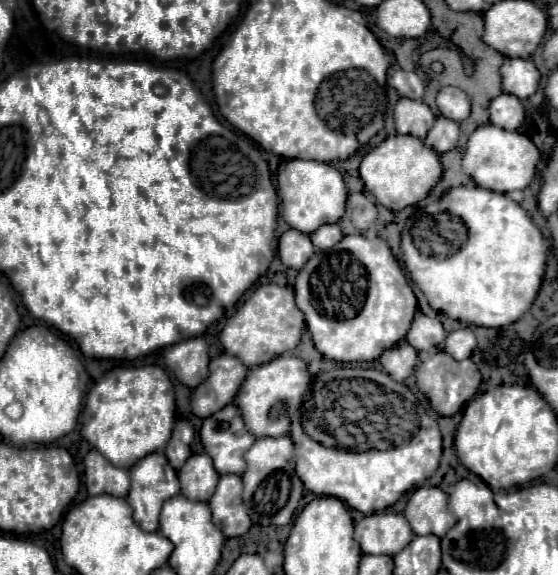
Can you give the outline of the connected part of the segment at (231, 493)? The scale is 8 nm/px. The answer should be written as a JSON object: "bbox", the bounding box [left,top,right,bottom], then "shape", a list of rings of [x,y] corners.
{"bbox":[208,476,252,538],"shape":[[[220,476],[218,488],[208,504],[214,524],[226,538],[242,536],[252,526],[250,516],[242,504],[242,480],[238,476]]]}

